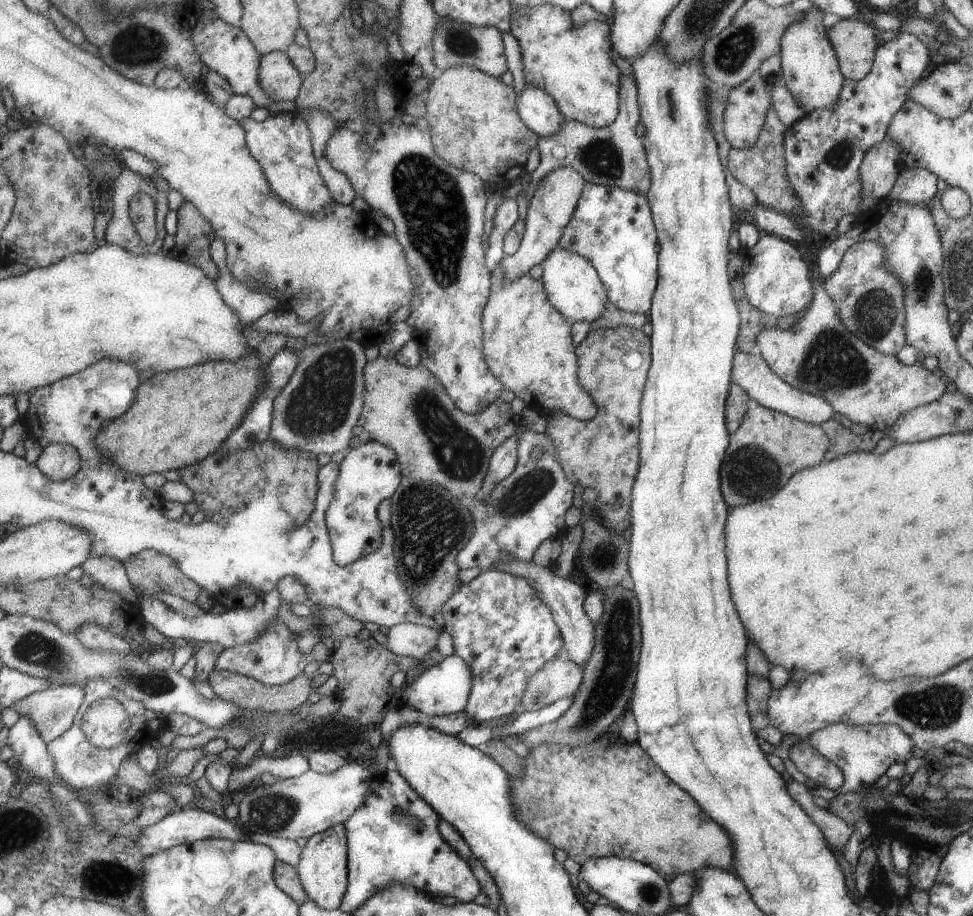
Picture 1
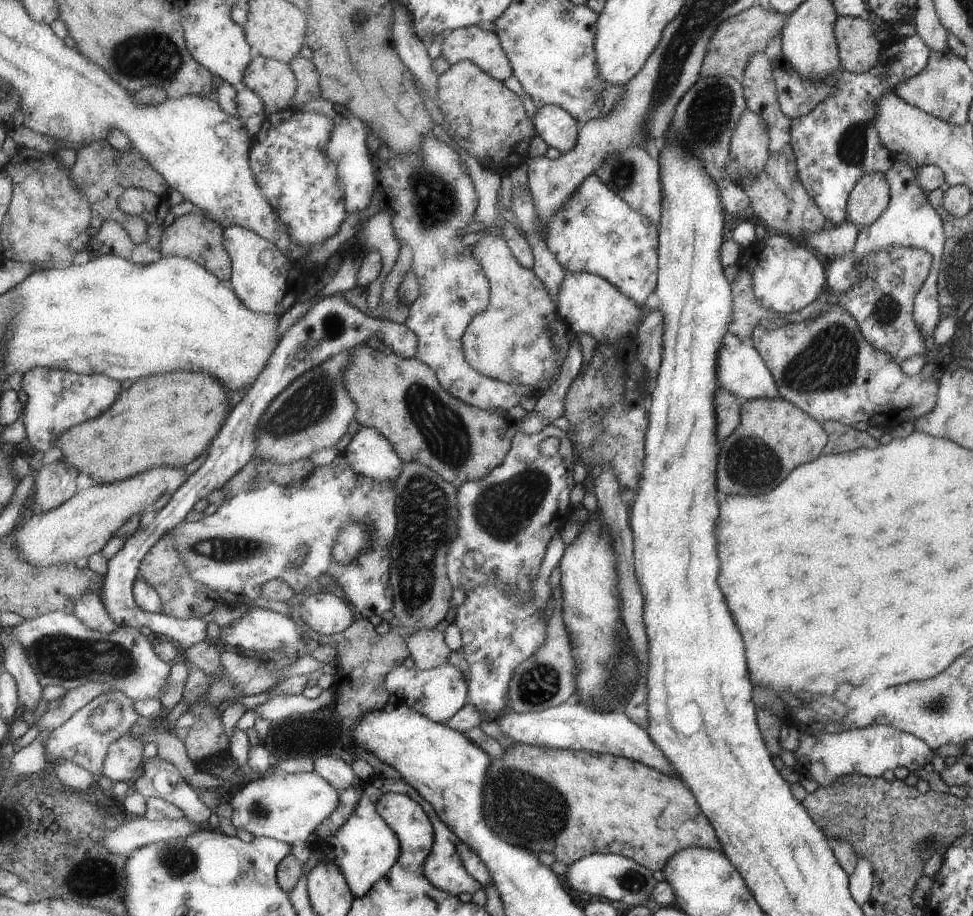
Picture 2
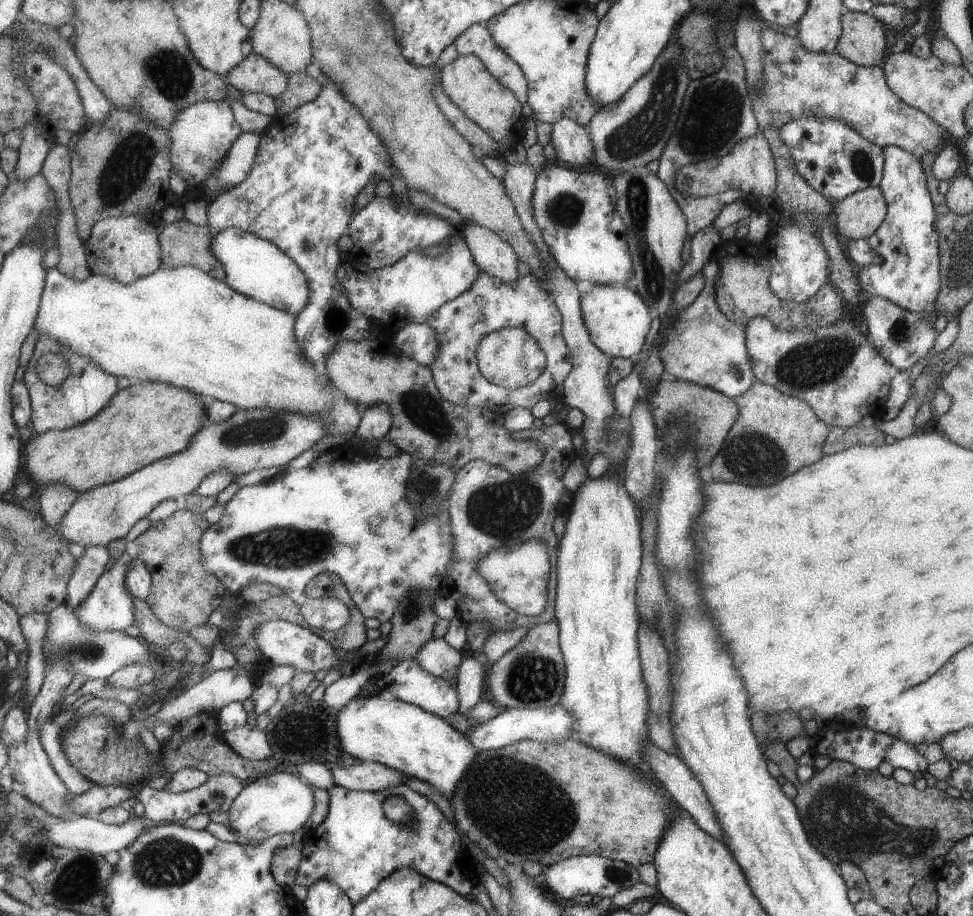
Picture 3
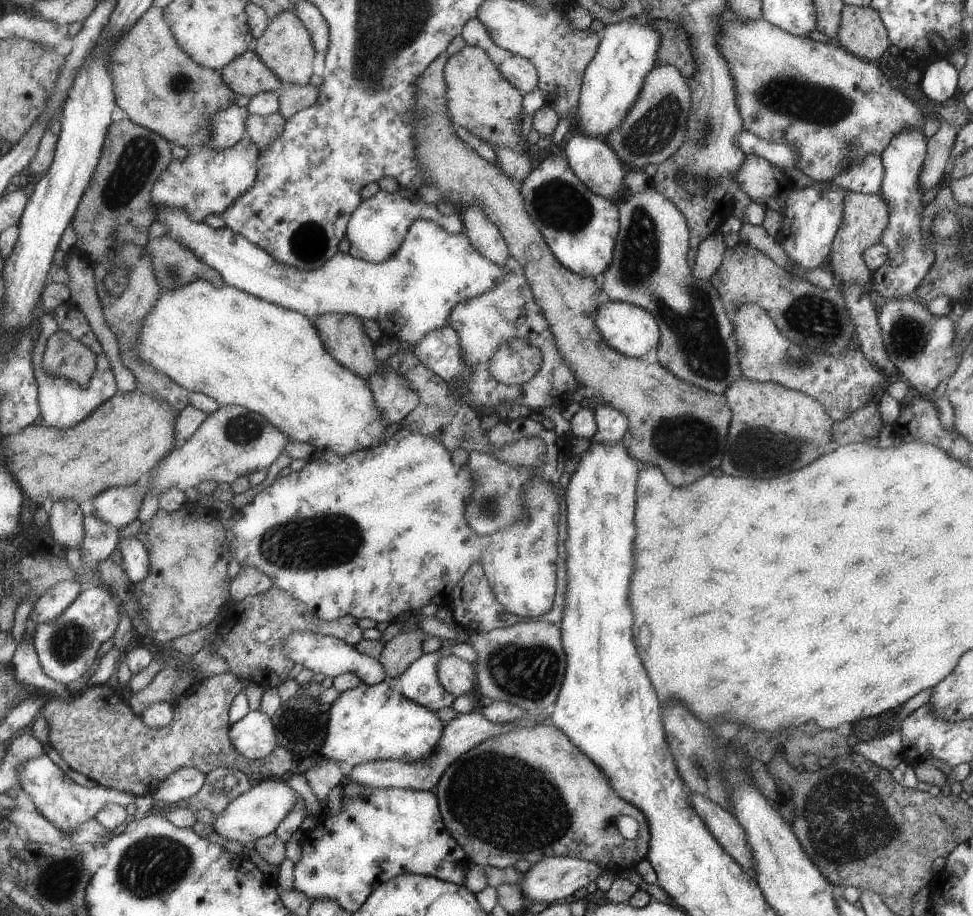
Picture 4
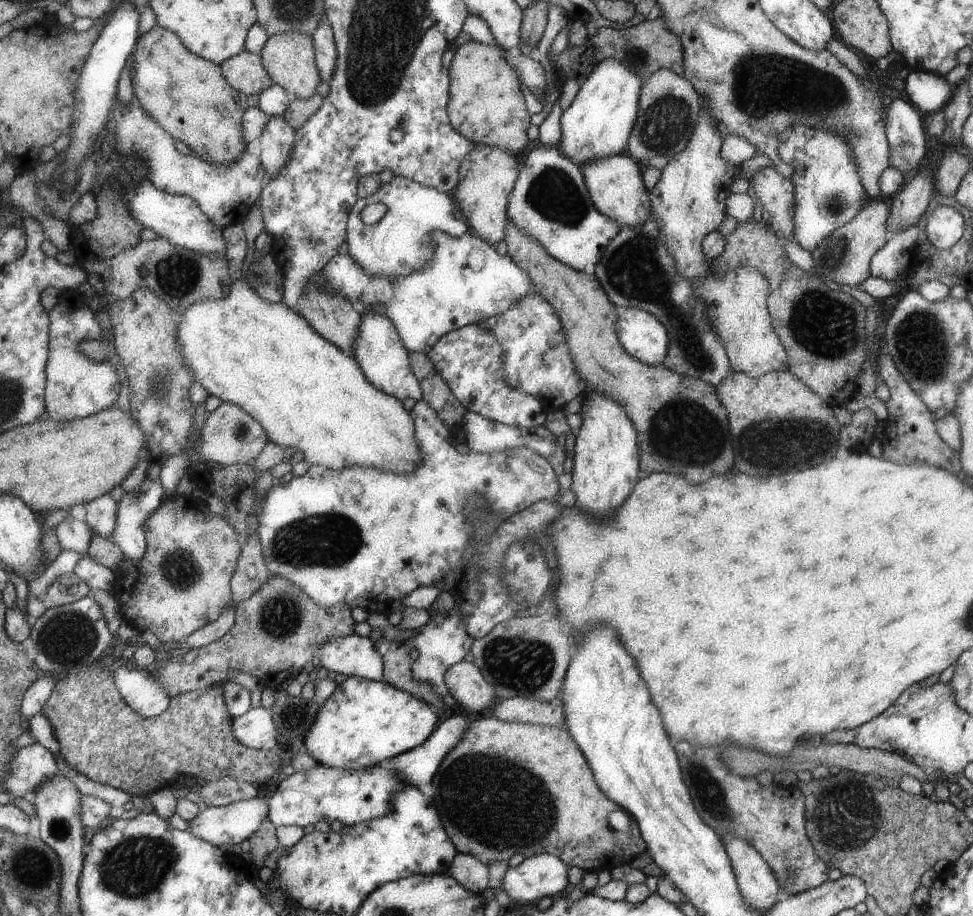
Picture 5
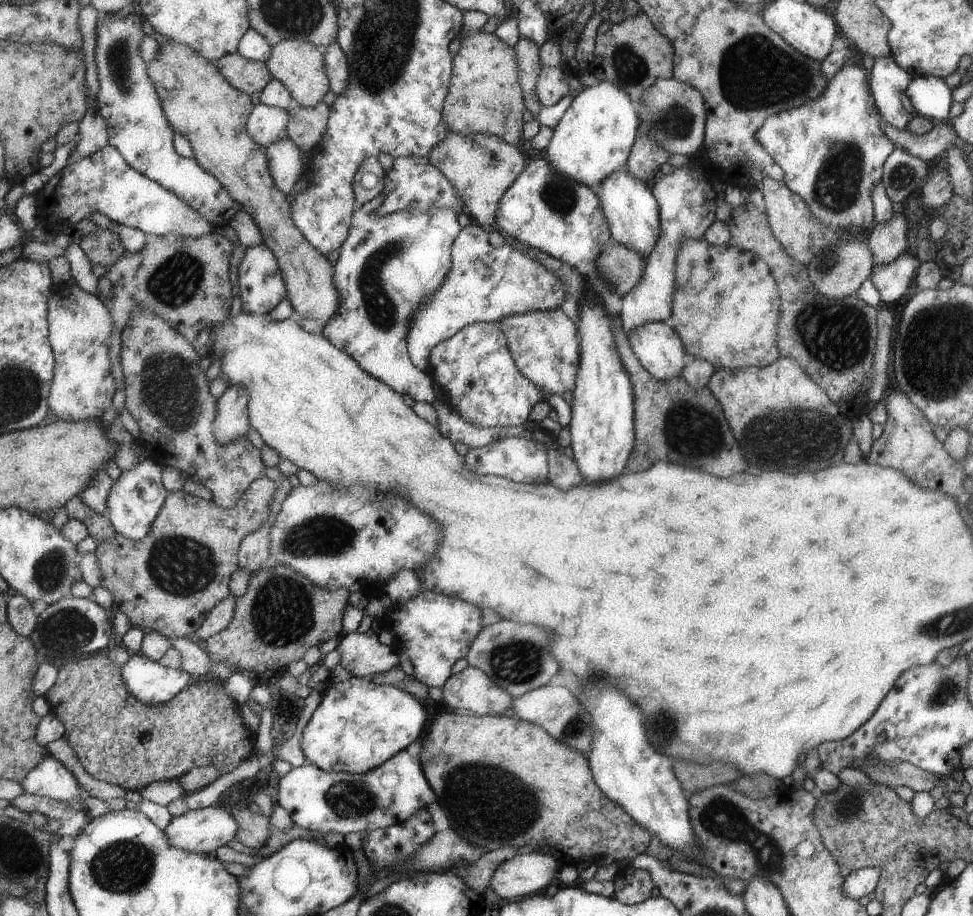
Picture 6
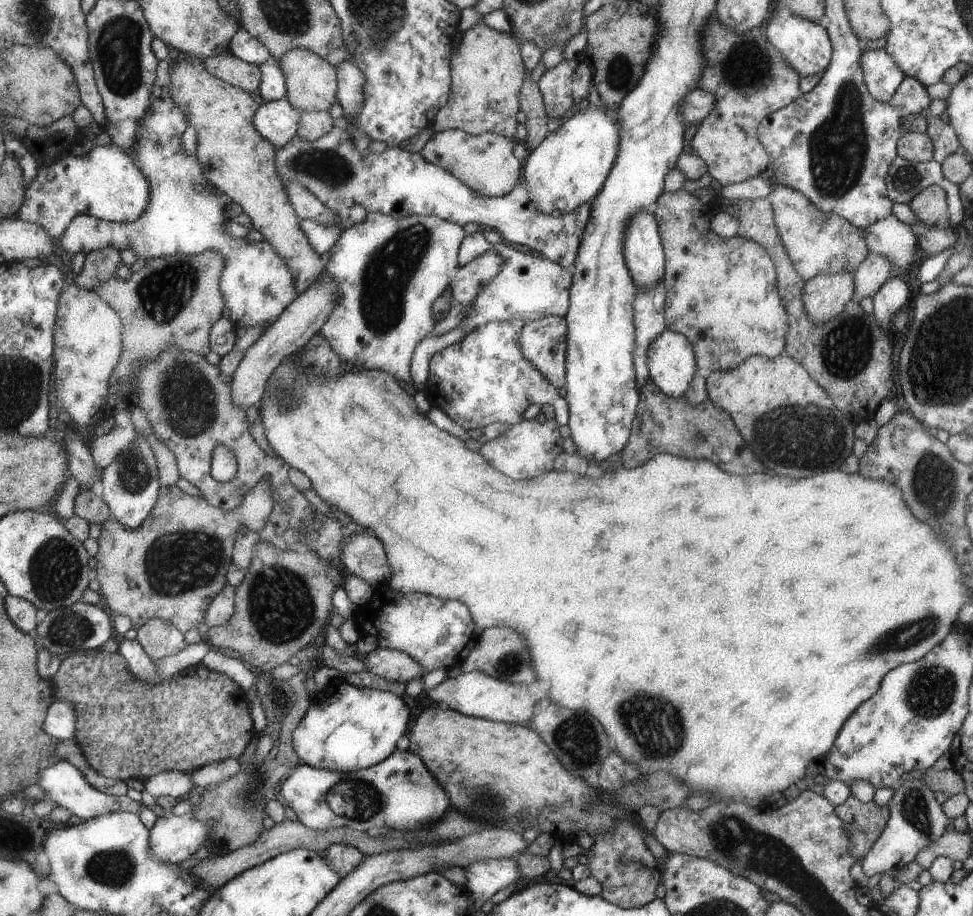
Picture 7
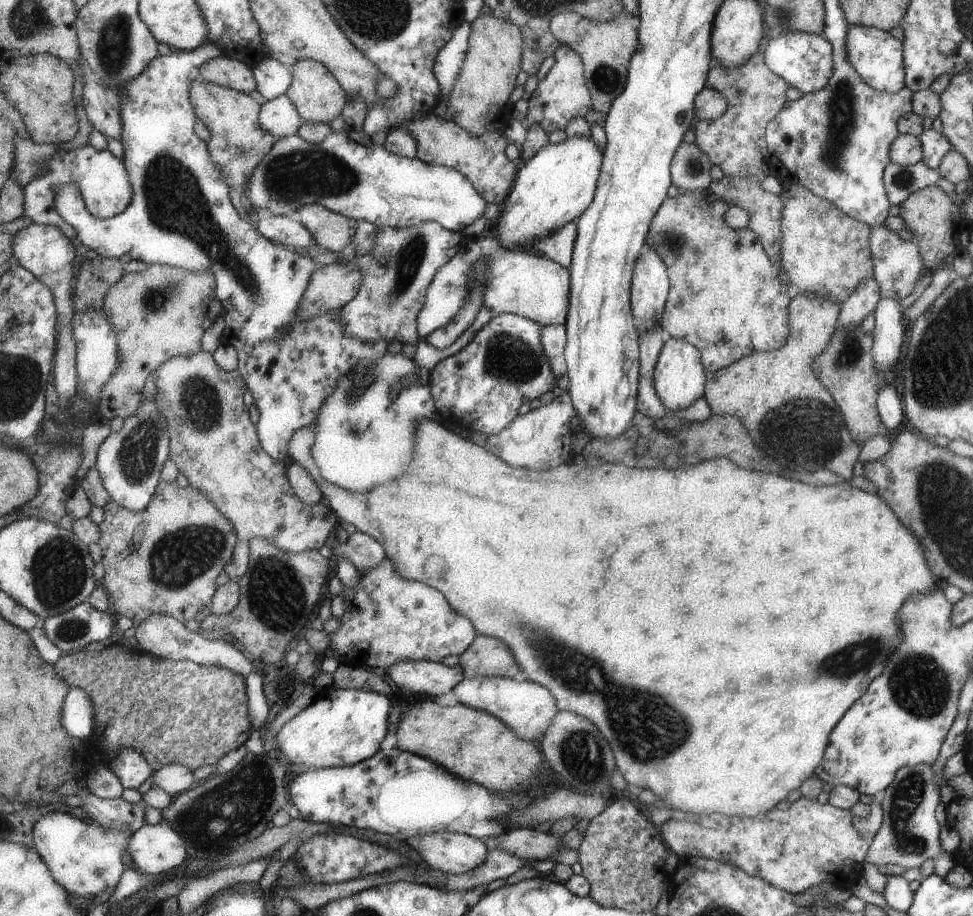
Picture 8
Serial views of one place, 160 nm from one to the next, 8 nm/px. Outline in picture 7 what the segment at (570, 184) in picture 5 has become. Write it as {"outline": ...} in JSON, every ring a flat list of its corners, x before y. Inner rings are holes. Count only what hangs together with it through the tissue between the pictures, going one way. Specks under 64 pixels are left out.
{"outline":[[335,123,332,129,314,141,306,141,301,137,293,136,277,150,275,162,278,179,283,188,287,183,293,183,295,180,339,217,346,218,348,208,356,205,363,207,367,213,381,213,396,219,413,215,431,215,461,226,467,222,475,222,479,226,489,226,494,229,507,240,508,244,528,246,531,250,537,250,541,256,556,261,562,267,571,266,576,259,576,250,580,246,581,235,583,235,588,218,591,216,591,201,564,215,554,217,541,214,534,209,532,201,529,200,528,191,523,181,516,184,507,195,488,197,475,192,465,183,457,180,457,177,454,177,448,170,426,161,421,153,410,153,399,147,389,146,380,153,373,153,368,149,358,152,355,142,352,142,341,123]]}

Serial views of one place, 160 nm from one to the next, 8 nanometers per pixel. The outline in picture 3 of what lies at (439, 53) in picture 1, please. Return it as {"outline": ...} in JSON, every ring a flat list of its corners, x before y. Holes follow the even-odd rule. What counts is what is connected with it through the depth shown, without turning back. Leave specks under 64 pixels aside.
{"outline":[[473,23,457,36,453,44,458,55,469,53,478,56,484,67,505,88,511,92,518,92,518,95,522,96,522,102,526,100,527,86,524,73,512,57,495,43,487,25]]}

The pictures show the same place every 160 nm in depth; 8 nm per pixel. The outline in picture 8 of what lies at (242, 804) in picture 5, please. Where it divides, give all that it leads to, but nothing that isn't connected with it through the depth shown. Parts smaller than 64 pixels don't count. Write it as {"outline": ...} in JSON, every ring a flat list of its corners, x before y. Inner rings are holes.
{"outline":[[163,821,134,832,127,851,132,866,143,874,167,872,187,857,183,838]]}

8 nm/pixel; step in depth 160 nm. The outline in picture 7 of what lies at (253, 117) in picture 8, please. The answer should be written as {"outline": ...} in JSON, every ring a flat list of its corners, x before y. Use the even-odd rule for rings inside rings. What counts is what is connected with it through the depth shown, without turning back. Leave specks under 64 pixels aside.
{"outline":[[183,54,175,60,170,71,170,96,172,100,186,114,188,124,196,130,197,160,201,164,202,176,221,194,241,206,252,223,252,228,258,230,263,238,285,260,288,268,293,272,294,289,301,294,313,281,316,281,323,272,319,254,308,243,308,237,300,229,300,219,288,199,287,192,279,182,275,167,275,148,268,140,257,132,253,124,253,116,258,105,251,99,249,93,211,76,204,69,201,58]]}

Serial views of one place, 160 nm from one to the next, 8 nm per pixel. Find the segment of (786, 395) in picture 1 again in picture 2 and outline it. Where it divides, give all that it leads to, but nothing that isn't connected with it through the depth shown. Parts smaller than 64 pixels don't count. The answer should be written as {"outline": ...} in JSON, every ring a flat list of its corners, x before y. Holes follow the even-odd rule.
{"outline":[[725,334,721,342,721,356,717,356,717,382,719,387,733,393,737,398,748,401,757,397,779,397,772,373,768,371,764,359,757,352,749,338,740,339,734,334]]}

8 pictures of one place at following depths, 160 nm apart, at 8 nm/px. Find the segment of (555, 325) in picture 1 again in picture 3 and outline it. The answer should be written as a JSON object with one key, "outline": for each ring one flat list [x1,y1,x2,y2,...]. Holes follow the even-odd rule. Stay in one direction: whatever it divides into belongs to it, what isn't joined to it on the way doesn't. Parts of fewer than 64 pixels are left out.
{"outline":[[465,222,464,241,481,273,499,279,502,283,512,283,519,278,515,269,517,255,497,233,475,223],[505,327,482,337,477,348,477,364,486,380,507,389,516,389,532,383,547,367,543,349,522,328]]}

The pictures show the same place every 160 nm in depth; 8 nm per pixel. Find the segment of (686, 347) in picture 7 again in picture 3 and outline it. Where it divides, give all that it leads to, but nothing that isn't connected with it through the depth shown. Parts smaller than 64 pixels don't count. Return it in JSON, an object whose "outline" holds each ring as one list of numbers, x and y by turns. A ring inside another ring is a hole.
{"outline":[[594,284,590,292,581,296,580,316,591,342,611,358,635,356,644,346,644,340,651,330,652,316,647,305,628,286,614,288,613,285]]}

